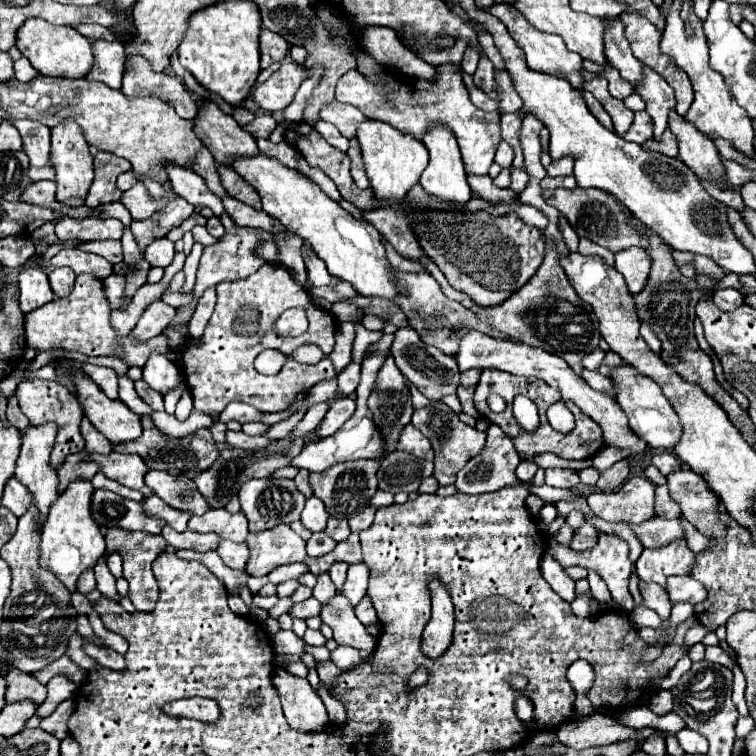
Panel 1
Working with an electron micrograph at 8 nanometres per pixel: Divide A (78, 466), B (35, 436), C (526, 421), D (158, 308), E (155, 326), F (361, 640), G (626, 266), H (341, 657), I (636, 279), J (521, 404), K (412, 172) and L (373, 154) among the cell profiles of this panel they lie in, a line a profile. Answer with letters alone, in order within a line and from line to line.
A
B
C J
D E
F
G I
H
K L

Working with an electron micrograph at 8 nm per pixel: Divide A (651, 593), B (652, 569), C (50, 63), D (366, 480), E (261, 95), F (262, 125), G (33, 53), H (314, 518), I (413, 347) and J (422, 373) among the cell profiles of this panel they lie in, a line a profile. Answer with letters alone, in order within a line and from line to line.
A
B
C G
D
E
F
H
I J

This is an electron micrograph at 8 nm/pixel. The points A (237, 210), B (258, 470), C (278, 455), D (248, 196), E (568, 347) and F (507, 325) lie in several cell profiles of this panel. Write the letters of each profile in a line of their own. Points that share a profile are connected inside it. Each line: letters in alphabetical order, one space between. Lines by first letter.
A
B C
D
E F

